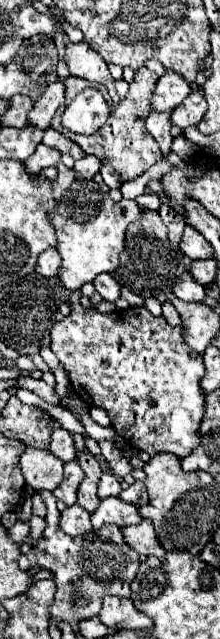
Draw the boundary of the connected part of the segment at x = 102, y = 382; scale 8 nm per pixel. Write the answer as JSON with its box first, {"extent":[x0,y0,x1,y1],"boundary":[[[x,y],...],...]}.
{"extent":[52,304,204,458],"boundary":[[[80,304],[70,306],[70,316],[52,328],[52,352],[68,372],[74,392],[88,404],[104,408],[112,420],[112,428],[124,442],[150,456],[170,452],[178,458],[188,456],[198,444],[198,426],[204,416],[204,392],[200,378],[204,376],[202,354],[192,352],[184,344],[184,328],[170,326],[164,316],[152,316],[144,306],[114,310],[100,314]]]}

